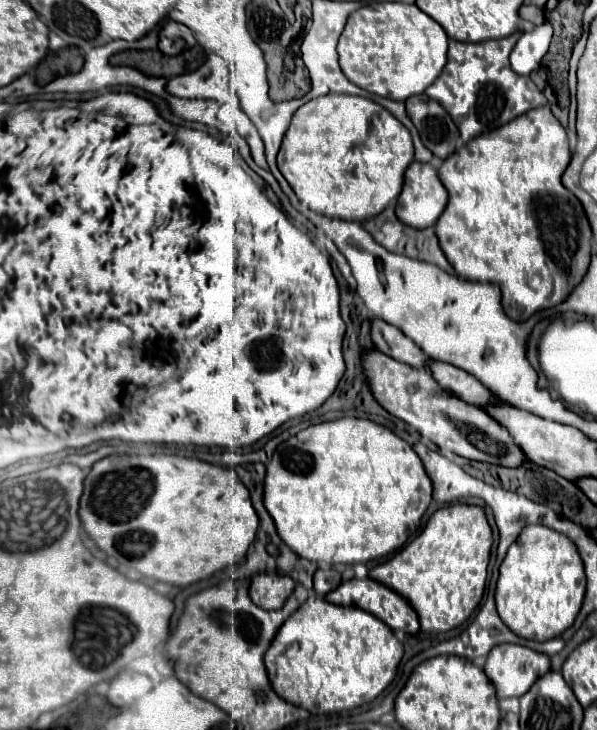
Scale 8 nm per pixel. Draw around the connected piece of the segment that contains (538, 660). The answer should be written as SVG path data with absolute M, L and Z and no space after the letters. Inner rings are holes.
M510 643L494 647L484 663L484 673L492 681L498 699L522 697L546 671L550 671L548 655Z

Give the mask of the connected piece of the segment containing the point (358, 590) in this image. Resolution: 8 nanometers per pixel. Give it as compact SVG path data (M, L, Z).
M350 579L336 591L330 591L326 599L336 605L364 609L384 621L392 631L406 629L406 633L414 635L420 629L418 615L410 607L410 603L392 589L372 579Z

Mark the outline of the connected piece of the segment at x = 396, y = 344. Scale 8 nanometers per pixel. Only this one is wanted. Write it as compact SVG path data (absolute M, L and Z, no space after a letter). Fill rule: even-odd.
M372 317L372 343L376 343L376 349L392 359L408 363L412 367L426 367L428 355L424 355L422 349L398 327L388 325L378 317Z

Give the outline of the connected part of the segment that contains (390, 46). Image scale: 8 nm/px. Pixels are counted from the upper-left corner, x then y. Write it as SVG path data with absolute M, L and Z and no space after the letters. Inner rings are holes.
M374 3L356 9L338 41L342 73L362 89L398 101L426 91L446 65L446 51L448 35L444 29L408 3Z

